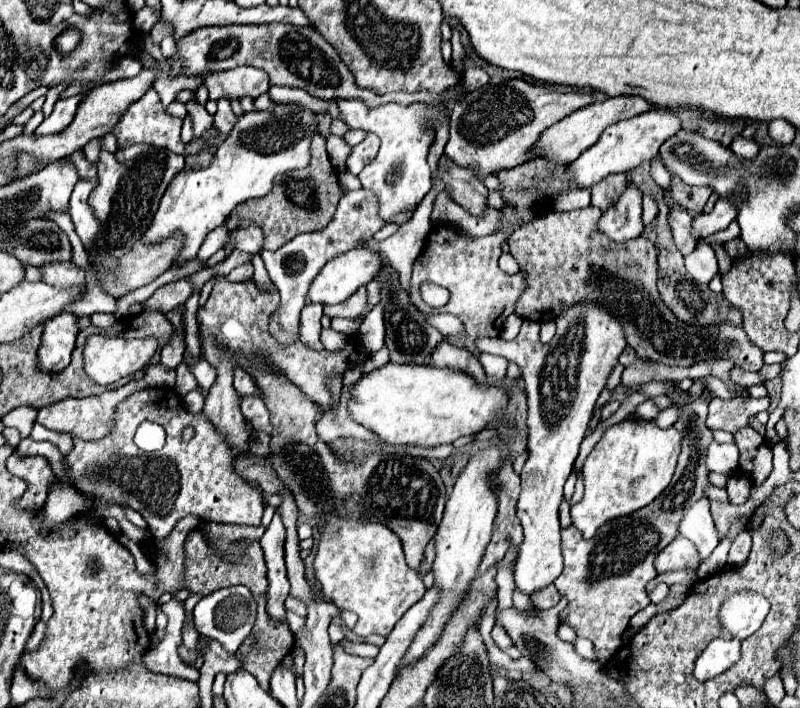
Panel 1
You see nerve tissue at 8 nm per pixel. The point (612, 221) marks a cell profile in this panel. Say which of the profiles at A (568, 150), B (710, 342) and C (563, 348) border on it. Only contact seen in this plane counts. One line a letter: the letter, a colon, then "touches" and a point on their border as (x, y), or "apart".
A: apart
B: touches (609, 236)
C: apart

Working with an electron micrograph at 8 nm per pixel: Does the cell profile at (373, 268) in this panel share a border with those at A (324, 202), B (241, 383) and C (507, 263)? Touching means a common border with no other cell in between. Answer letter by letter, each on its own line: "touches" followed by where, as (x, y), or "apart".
A: apart
B: apart
C: apart

